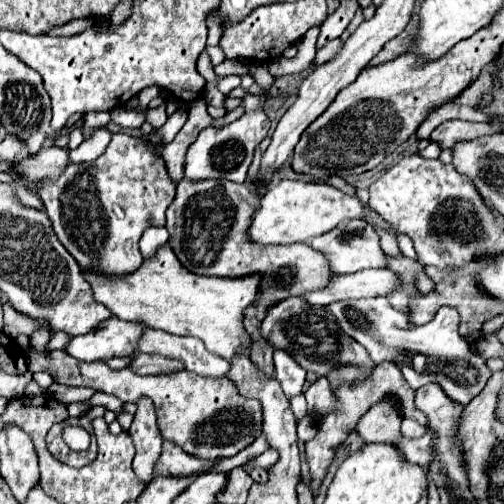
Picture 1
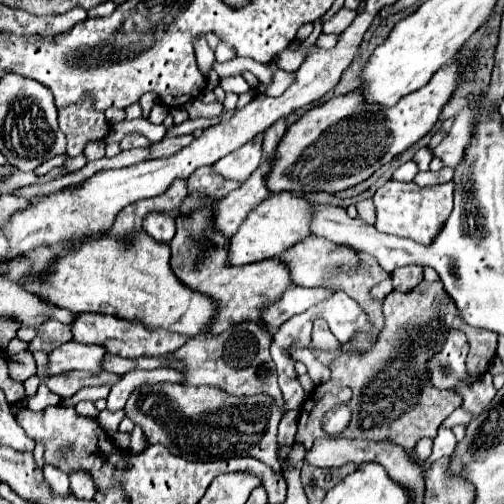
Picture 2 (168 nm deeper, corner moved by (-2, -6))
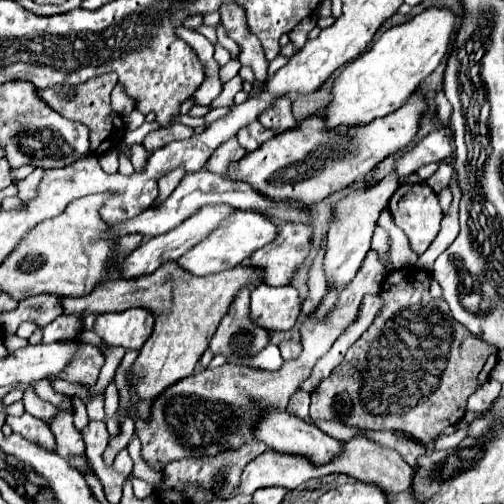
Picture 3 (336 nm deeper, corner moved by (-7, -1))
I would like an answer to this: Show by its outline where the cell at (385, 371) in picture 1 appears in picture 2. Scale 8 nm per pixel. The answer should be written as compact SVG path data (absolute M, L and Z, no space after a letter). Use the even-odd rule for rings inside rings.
M421 281L413 291L399 293L391 291L383 301L385 325L377 335L375 343L367 351L353 351L349 355L341 353L331 361L331 377L317 385L301 409L299 431L295 441L303 443L305 449L313 445L315 439L327 433L321 427L323 415L337 407L347 405L353 413L349 427L339 437L369 439L369 441L391 441L409 451L423 437L435 437L439 425L461 405L461 395L451 389L437 389L427 379L427 359L439 351L445 343L445 335L451 329L459 329L467 335L471 351L467 359L467 371L471 375L481 375L487 371L489 363L497 351L497 335L485 329L471 329L459 317L453 299L443 291L443 283ZM349 387L351 397L345 401L341 391Z

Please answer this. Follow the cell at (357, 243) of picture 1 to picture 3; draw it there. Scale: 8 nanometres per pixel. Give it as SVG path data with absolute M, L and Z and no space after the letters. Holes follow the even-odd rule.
M280 224L280 238L256 250L246 264L264 268L266 284L286 286L310 252L312 232L312 226L304 224Z

